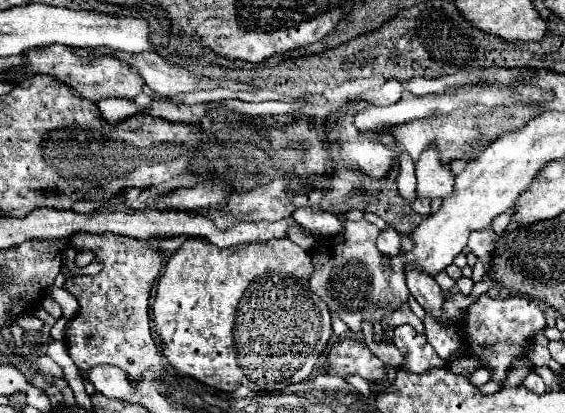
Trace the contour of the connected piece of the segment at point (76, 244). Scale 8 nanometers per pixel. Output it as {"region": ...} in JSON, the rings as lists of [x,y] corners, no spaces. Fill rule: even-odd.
{"region":[[[76,233],[70,237],[70,245],[76,251],[94,251],[95,259],[104,263],[104,269],[98,275],[68,277],[64,285],[80,303],[80,311],[70,321],[64,339],[76,367],[86,371],[94,365],[112,363],[124,369],[130,377],[138,377],[148,367],[162,369],[162,357],[152,341],[152,331],[148,325],[148,297],[152,283],[162,269],[162,253],[152,249],[148,241],[136,241],[112,233]],[[128,249],[138,251],[120,255],[128,253]]]}

